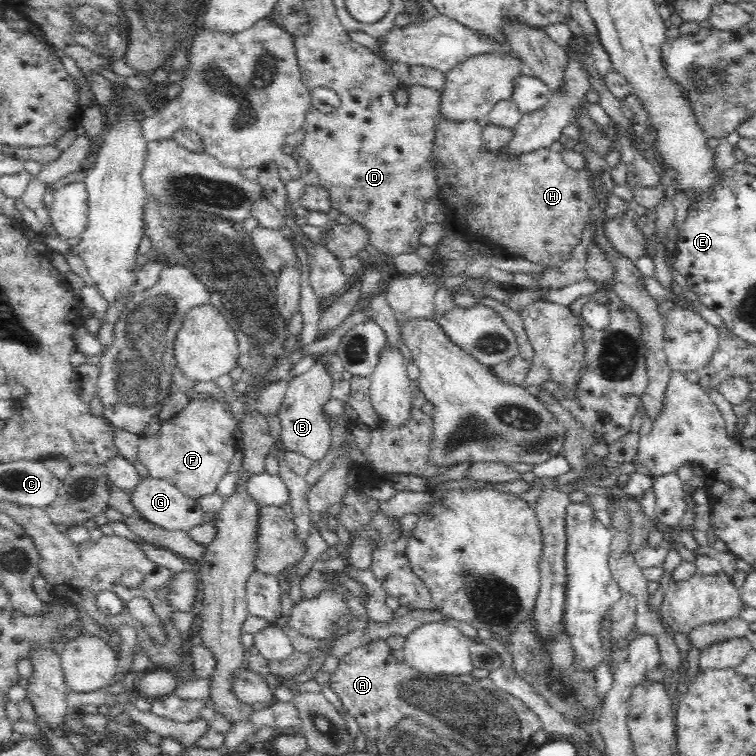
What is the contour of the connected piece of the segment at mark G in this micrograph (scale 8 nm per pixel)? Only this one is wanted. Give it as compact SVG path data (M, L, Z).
M159 477L141 479L129 495L143 519L166 530L189 532L194 526L200 526L205 522L205 511L199 504L199 500L185 496L175 484L166 479Z

